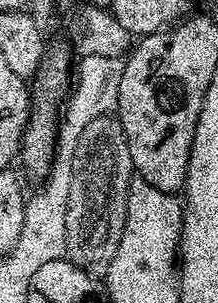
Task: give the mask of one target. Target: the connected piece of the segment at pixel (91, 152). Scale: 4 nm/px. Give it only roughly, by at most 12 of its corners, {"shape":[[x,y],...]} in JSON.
{"shape":[[120,120],[78,139],[67,257],[101,275],[123,239],[131,147]]}

